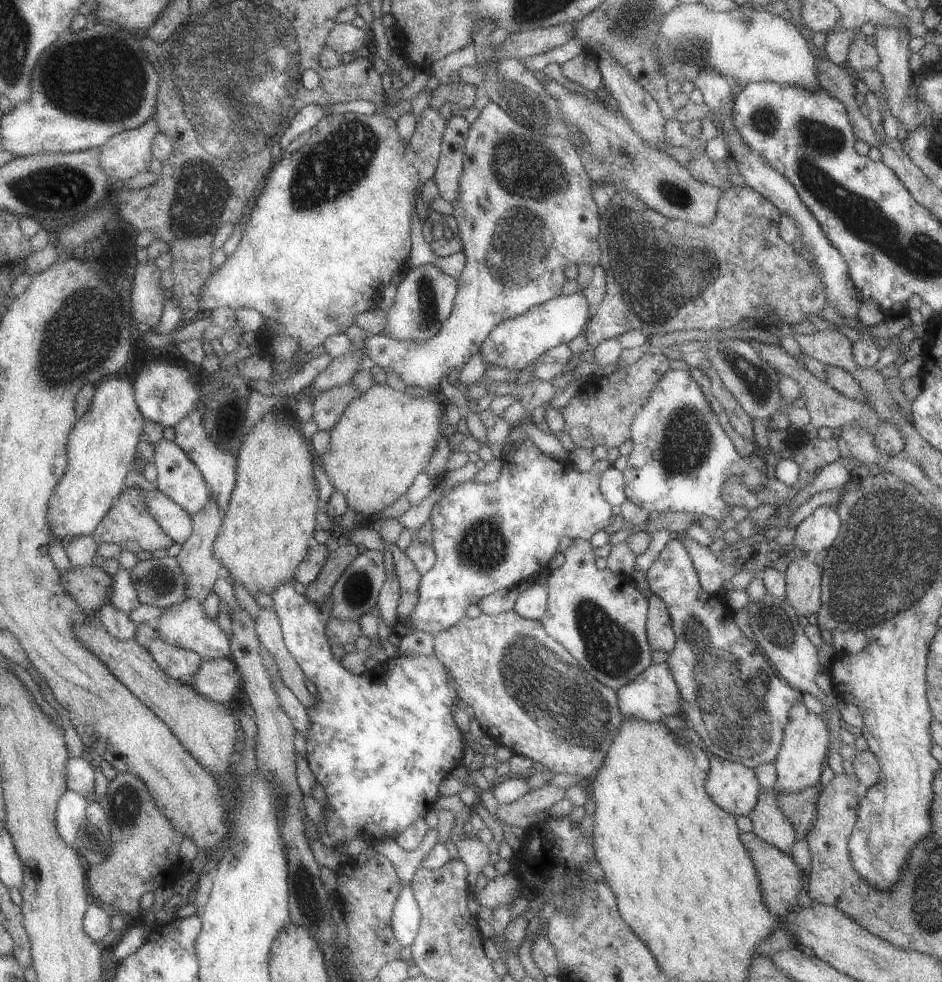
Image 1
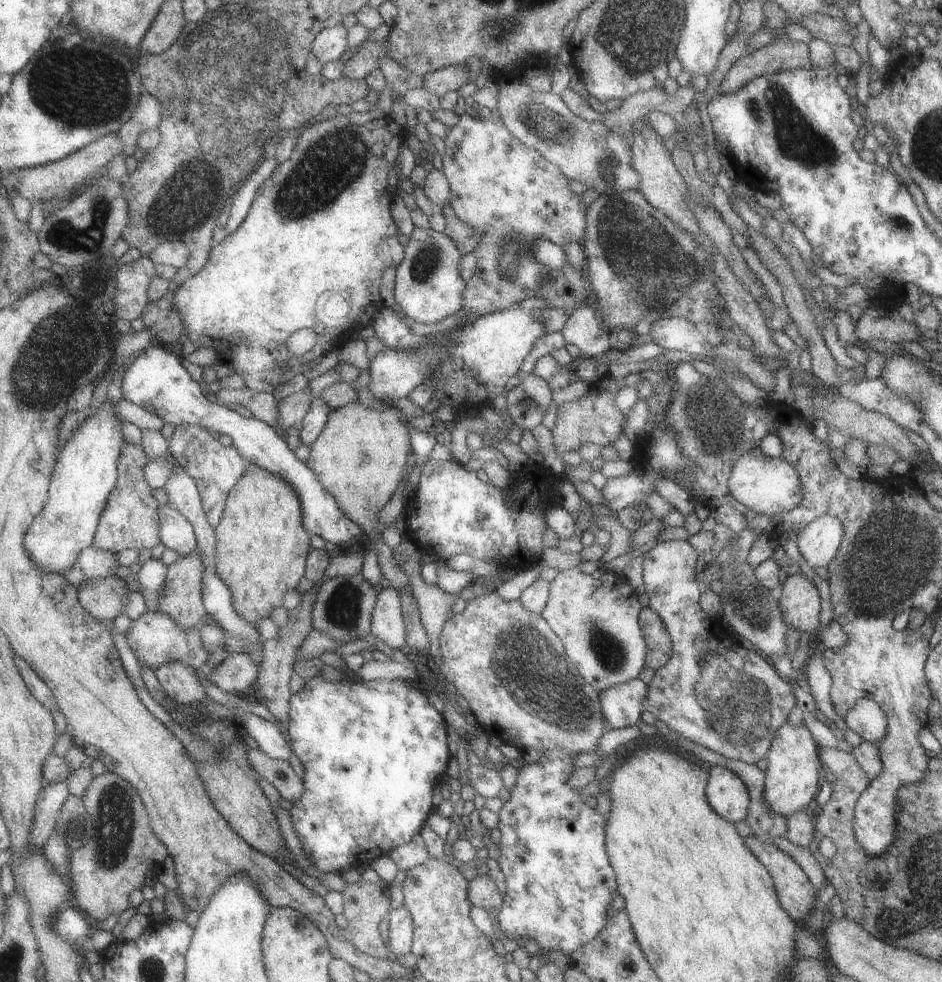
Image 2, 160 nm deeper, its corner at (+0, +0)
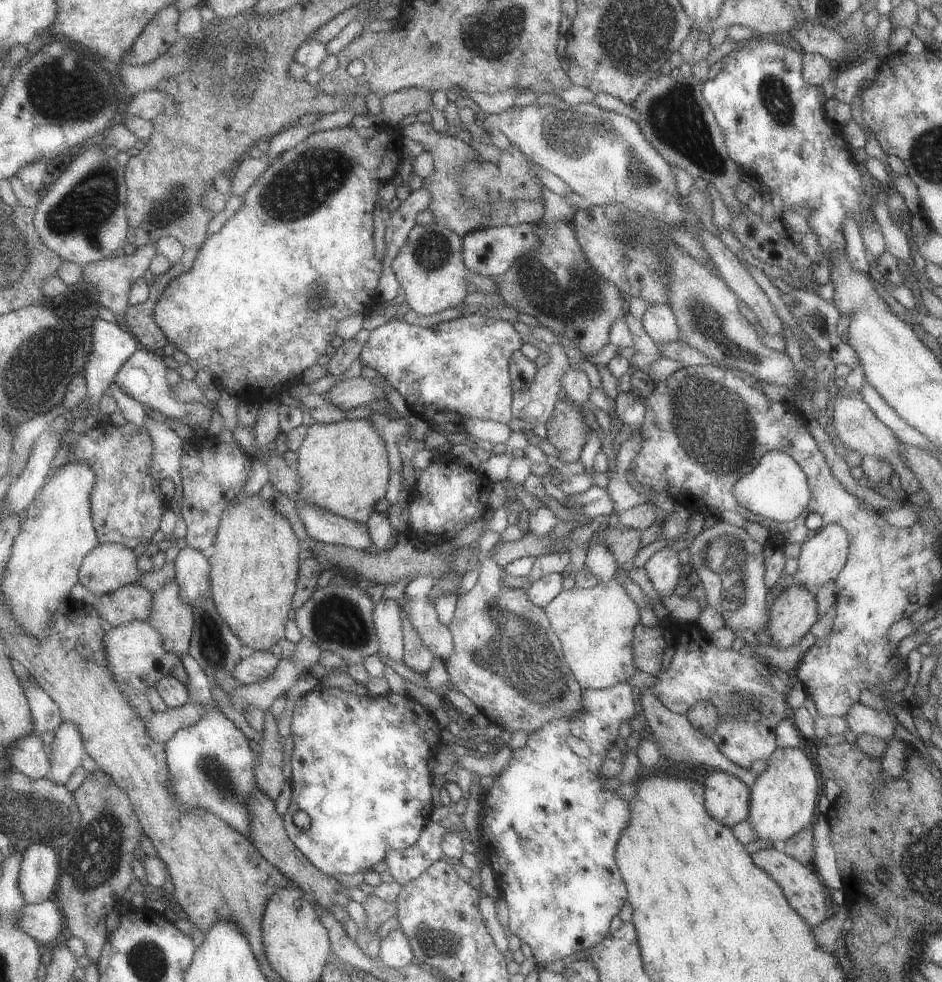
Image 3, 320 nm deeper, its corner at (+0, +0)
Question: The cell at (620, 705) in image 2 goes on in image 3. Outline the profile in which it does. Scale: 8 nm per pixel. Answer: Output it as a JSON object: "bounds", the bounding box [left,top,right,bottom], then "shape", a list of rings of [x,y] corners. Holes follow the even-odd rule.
{"bounds":[478,683,636,964],"shape":[[[619,683],[606,689],[582,689],[582,709],[570,714],[569,718],[557,717],[552,721],[544,722],[537,730],[528,734],[523,747],[513,749],[510,758],[501,771],[493,777],[493,784],[488,791],[484,791],[479,798],[480,809],[478,810],[478,834],[481,842],[481,850],[488,861],[488,865],[496,878],[501,898],[508,907],[508,928],[511,934],[517,936],[521,943],[526,943],[532,951],[534,964],[552,963],[561,961],[572,952],[590,949],[595,943],[601,942],[609,932],[609,922],[613,916],[619,914],[621,906],[627,903],[627,891],[625,883],[621,878],[614,852],[617,838],[621,832],[627,828],[629,822],[629,801],[622,796],[618,796],[614,790],[607,790],[603,787],[603,778],[600,775],[601,763],[606,756],[609,746],[617,738],[617,727],[623,720],[630,721],[635,714],[636,690],[629,687],[629,684]],[[583,755],[587,757],[587,764],[577,762],[575,756]]]}

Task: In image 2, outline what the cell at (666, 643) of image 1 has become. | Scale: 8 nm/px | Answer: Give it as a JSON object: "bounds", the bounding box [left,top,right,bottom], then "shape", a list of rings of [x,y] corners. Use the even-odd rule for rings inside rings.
{"bounds":[638,606,672,670],"shape":[[[647,606],[640,608],[638,625],[646,646],[644,665],[651,670],[661,668],[672,651],[672,640],[663,621]]]}

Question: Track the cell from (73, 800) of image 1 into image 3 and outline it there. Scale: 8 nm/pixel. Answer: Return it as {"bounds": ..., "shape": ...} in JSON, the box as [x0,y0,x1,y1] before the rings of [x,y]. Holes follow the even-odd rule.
{"bounds":[17,842,59,905],"shape":[[[33,842],[23,847],[17,875],[17,888],[25,905],[54,898],[59,874],[59,857],[55,847]]]}

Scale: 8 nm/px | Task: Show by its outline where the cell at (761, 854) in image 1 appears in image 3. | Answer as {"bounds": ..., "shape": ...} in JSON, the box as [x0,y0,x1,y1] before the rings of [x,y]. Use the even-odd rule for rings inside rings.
{"bounds":[750,848,829,928],"shape":[[[763,848],[751,853],[750,857],[759,870],[764,870],[765,874],[768,874],[779,885],[789,906],[810,928],[822,923],[828,917],[829,890],[813,867],[801,864],[775,848]]]}

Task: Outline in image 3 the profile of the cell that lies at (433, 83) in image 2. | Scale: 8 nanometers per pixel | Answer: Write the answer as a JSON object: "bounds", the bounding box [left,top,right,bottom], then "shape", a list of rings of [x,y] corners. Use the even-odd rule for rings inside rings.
{"bounds":[380,88,431,128],"shape":[[[408,88],[382,96],[380,118],[383,124],[396,128],[396,123],[404,116],[427,111],[431,104],[431,94],[424,90]]]}

